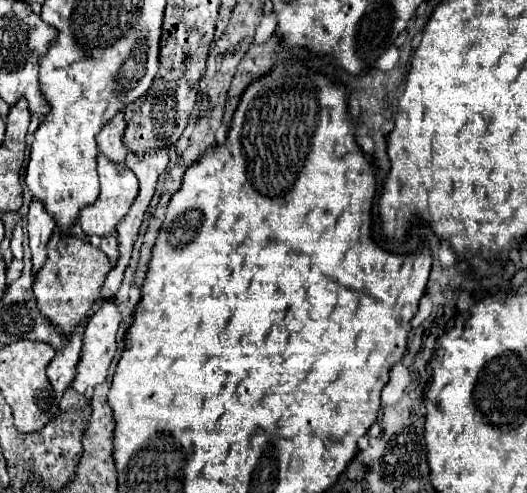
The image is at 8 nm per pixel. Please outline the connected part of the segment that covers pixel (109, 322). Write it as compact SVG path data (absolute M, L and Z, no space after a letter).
M105 299L99 311L87 321L83 333L83 349L77 365L75 383L71 385L75 391L85 393L89 389L89 381L97 375L107 377L107 371L97 371L95 367L107 367L116 350L116 335L121 323L121 311L115 299Z

